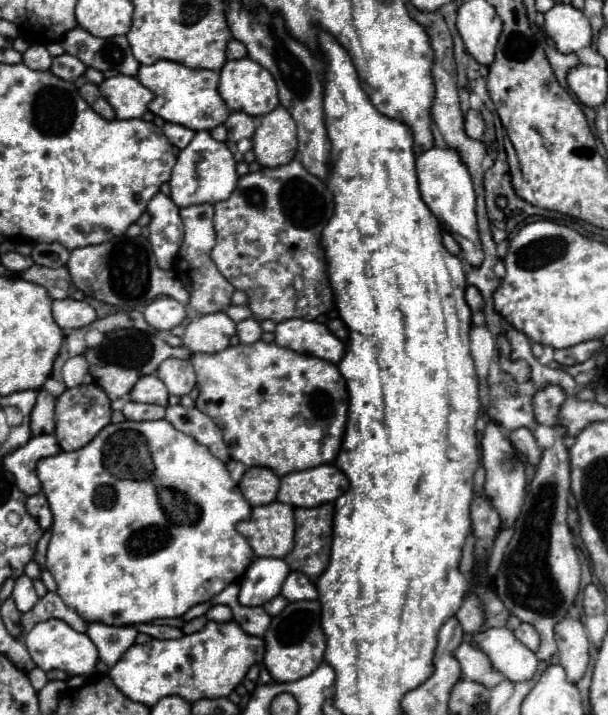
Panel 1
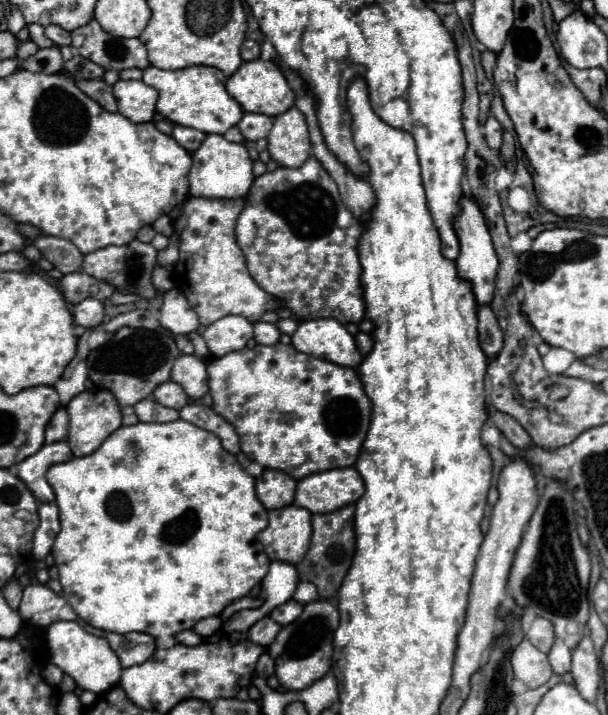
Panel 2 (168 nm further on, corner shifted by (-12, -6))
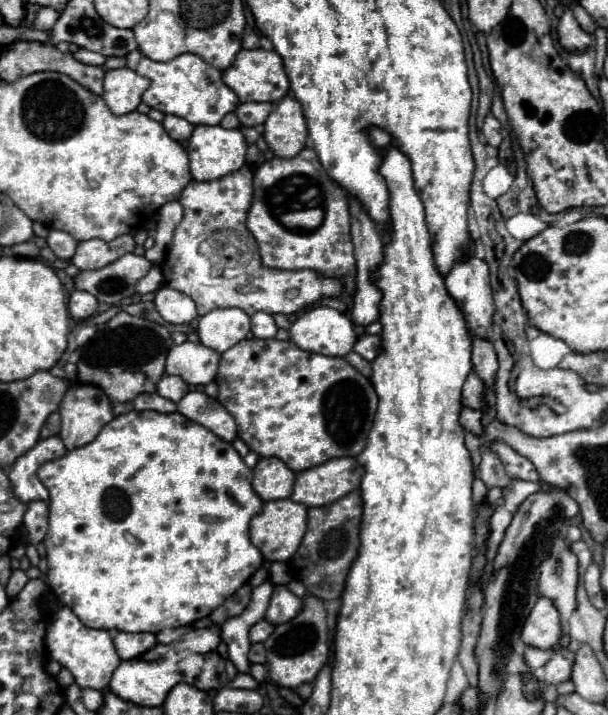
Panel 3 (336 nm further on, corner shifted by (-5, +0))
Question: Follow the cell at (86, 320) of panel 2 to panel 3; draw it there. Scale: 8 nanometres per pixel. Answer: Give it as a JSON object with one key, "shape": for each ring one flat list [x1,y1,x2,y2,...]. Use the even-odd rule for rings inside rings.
{"shape":[[73,290,69,296,69,314,73,320,87,320,97,312,97,298,85,290]]}

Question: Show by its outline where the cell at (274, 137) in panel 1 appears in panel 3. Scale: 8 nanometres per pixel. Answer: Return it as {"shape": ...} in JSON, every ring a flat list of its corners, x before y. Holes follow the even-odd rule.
{"shape":[[285,96,281,102,277,102,275,110,265,120,263,136,277,156,297,156,307,142,307,122,301,104,291,96]]}

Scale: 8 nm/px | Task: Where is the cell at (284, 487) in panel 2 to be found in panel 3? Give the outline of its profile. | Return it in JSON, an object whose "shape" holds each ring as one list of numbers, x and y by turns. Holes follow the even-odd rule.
{"shape":[[259,458,253,468,253,490,265,500,289,498,295,484,295,472,279,458]]}

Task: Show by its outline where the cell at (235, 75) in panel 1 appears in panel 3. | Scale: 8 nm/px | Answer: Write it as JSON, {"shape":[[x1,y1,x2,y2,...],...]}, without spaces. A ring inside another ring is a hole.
{"shape":[[241,50,235,62,223,72,223,82,239,96,241,102,279,102,289,92,289,80,283,60,275,50]]}

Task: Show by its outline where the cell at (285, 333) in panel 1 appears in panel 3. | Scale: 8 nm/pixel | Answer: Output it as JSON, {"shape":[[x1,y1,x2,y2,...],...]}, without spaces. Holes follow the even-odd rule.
{"shape":[[329,306,303,312,289,328,289,334,301,350,325,356,345,356,357,342,351,318]]}

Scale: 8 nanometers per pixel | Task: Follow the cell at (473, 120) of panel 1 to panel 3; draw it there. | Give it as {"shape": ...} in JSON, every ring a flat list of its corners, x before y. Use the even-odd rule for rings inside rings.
{"shape":[[487,114,485,124,483,124,483,134,485,134,487,144,491,144,495,148,501,144,501,140,503,140,503,136,501,136,501,124,499,124,499,120,493,114]]}

